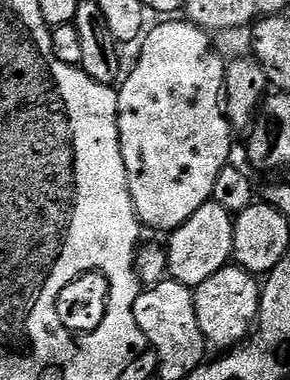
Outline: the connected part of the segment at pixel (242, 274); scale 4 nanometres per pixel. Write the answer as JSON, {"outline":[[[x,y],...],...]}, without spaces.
{"outline":[[[231,263],[226,268],[216,271],[212,279],[204,279],[193,290],[194,306],[196,307],[196,323],[200,323],[200,331],[204,335],[207,346],[218,348],[218,351],[229,351],[241,346],[253,334],[258,324],[258,308],[262,302],[262,291],[260,281],[255,274],[246,269],[240,269]]]}

